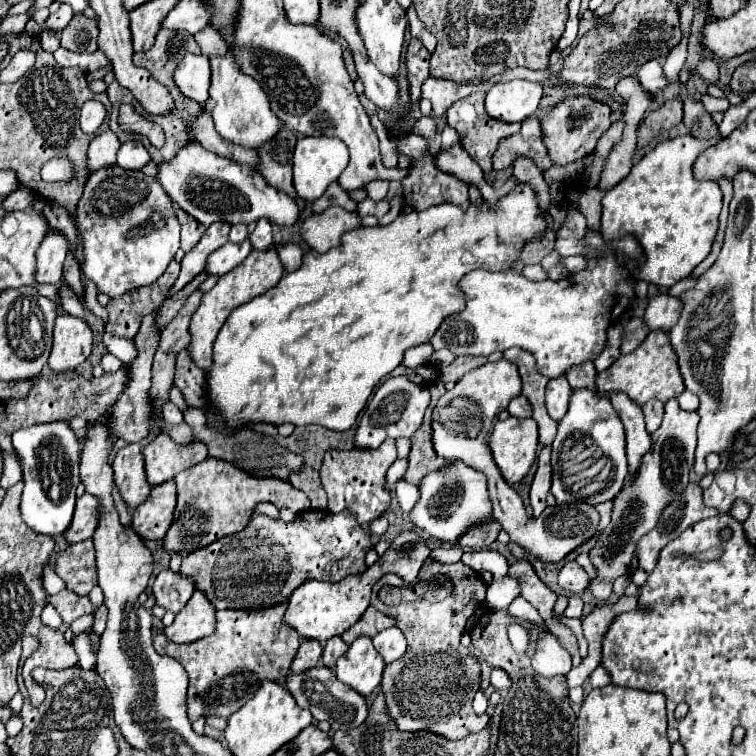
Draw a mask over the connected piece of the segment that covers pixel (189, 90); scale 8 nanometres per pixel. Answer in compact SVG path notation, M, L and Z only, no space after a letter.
M187 54L177 66L173 78L177 88L183 92L183 96L193 98L197 102L207 102L209 98L207 90L211 84L211 66L207 56Z

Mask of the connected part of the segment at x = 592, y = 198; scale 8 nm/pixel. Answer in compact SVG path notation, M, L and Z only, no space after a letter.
M585 190L581 200L579 200L579 212L587 218L589 228L599 228L601 222L601 198L605 196L607 190Z

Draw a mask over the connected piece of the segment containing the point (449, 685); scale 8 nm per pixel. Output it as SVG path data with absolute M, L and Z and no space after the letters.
M427 562L421 580L431 580L437 576L449 576L455 582L455 590L449 598L435 604L418 599L401 602L397 606L387 606L377 596L379 584L375 586L371 606L389 616L395 616L399 620L397 628L401 628L407 638L405 656L385 666L381 686L389 712L401 730L429 730L449 740L459 740L471 732L479 732L489 720L487 714L477 716L471 708L471 700L475 696L475 690L479 690L481 682L481 666L475 658L467 658L469 650L463 648L459 642L467 620L485 602L487 584L479 578L479 574L473 568L465 566L463 562Z

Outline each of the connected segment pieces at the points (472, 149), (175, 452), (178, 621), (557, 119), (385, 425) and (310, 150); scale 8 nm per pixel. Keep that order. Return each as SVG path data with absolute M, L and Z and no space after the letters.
M475 92L459 102L455 102L449 110L447 110L447 122L459 132L459 142L461 146L469 152L469 156L483 168L483 172L491 170L491 156L497 150L497 144L507 138L513 136L515 132L519 132L521 124L505 124L503 120L491 120L491 116L487 116L485 112L485 94L483 92Z
M161 432L147 448L143 450L145 456L145 474L151 486L167 482L175 478L175 474L199 464L209 456L207 446L199 440L191 444L175 444L167 432Z
M193 592L187 606L175 616L175 622L165 628L165 634L173 642L195 642L215 632L215 606L207 600L205 592Z
M571 96L559 102L547 116L541 118L543 140L547 144L551 160L557 164L569 164L577 158L591 154L601 134L607 132L611 124L609 118L611 118L611 106L599 100L593 100L589 96Z
M395 376L385 380L367 408L361 412L361 422L357 426L355 434L355 446L357 448L377 448L387 438L401 438L401 436L413 436L419 426L423 424L423 414L431 402L431 394L427 386L419 386L411 382L407 376Z
M303 136L297 140L293 156L293 186L301 200L317 200L327 186L339 178L349 160L347 146L339 138L331 136Z

